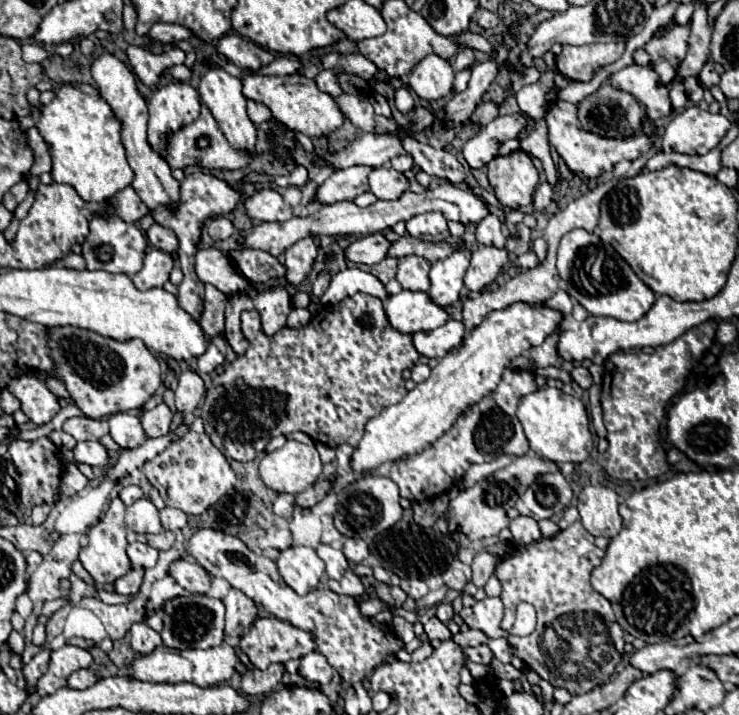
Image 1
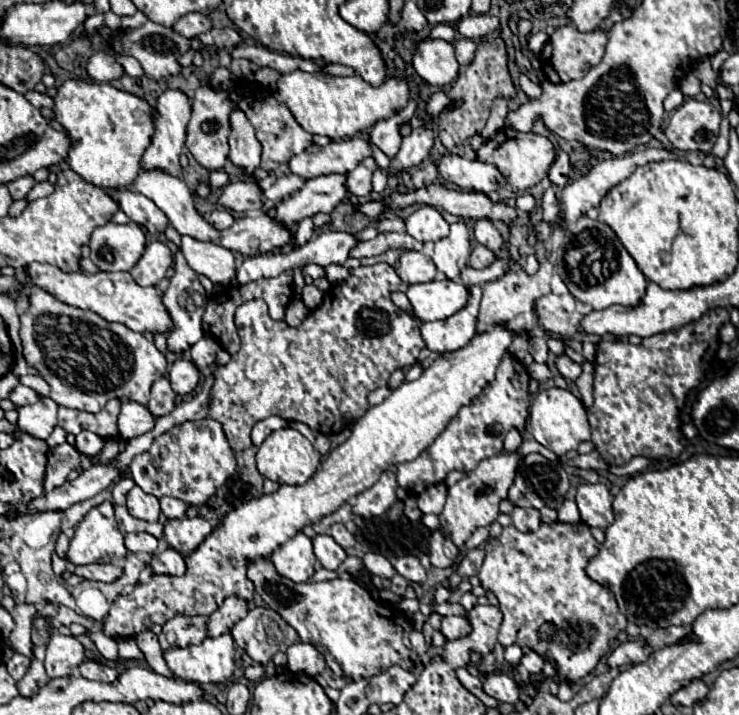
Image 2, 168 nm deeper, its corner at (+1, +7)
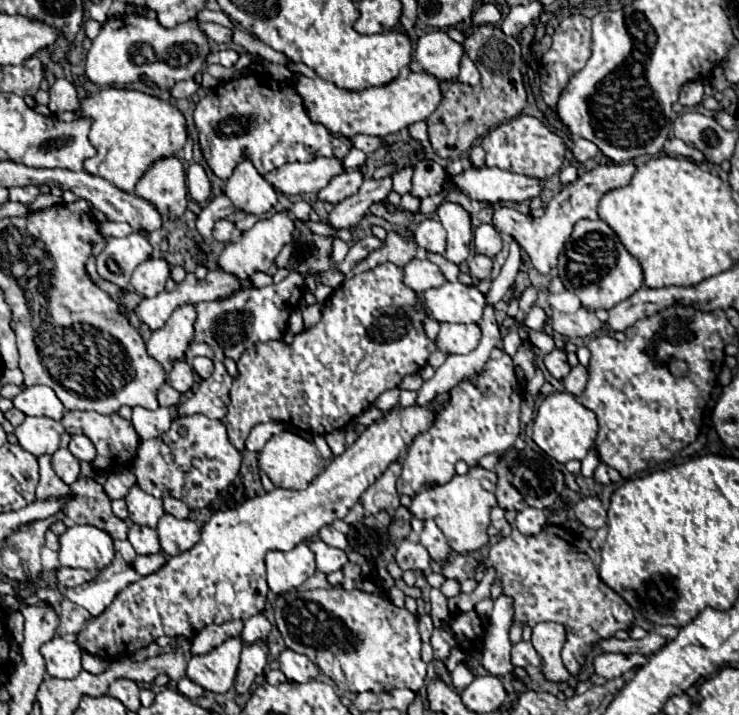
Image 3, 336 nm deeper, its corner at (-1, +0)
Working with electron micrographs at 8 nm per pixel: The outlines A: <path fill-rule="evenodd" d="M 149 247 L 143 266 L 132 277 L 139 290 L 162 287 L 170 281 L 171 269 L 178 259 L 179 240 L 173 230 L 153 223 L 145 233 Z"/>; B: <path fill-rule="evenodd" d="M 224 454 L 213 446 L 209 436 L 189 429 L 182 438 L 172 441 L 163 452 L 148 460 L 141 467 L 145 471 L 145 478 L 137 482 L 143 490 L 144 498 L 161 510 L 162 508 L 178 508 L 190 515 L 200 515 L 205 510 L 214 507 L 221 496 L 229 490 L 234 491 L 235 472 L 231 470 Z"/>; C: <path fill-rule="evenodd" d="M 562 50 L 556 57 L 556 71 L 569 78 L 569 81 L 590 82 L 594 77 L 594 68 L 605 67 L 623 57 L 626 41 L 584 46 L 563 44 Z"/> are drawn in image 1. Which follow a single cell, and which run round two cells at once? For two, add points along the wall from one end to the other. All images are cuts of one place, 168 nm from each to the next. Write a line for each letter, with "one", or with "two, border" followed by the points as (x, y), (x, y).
A: two, border (151, 247), (157, 247), (166, 251), (175, 261)
B: one
C: one

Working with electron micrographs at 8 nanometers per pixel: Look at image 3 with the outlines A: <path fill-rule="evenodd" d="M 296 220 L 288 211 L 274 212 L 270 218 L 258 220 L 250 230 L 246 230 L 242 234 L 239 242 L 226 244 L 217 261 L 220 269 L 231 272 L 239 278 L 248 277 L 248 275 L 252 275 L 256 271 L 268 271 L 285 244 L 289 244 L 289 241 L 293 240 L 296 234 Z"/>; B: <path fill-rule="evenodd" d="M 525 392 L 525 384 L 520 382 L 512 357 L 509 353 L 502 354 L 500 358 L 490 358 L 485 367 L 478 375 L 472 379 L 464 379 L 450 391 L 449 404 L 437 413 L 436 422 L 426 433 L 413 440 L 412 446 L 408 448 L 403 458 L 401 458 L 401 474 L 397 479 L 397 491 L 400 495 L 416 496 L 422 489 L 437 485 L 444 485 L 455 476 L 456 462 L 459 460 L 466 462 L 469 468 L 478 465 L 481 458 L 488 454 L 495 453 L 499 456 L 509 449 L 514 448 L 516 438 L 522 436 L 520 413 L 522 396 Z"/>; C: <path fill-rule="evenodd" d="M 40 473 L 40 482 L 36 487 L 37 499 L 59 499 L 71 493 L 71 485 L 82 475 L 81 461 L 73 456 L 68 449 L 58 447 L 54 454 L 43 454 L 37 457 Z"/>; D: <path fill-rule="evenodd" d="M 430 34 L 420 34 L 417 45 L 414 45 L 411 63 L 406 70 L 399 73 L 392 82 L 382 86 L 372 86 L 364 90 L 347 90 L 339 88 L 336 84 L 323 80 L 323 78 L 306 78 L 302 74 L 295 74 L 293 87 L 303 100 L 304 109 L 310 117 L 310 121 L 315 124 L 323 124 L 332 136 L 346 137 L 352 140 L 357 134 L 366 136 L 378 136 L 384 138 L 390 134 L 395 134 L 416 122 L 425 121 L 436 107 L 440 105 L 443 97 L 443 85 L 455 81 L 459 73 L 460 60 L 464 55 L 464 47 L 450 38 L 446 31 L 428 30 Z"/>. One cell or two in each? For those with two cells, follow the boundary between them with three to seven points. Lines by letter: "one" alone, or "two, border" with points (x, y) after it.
A: one
B: one
C: two, border (51, 454), (51, 468), (66, 484)
D: two, border (407, 68), (416, 71), (426, 71), (442, 85)

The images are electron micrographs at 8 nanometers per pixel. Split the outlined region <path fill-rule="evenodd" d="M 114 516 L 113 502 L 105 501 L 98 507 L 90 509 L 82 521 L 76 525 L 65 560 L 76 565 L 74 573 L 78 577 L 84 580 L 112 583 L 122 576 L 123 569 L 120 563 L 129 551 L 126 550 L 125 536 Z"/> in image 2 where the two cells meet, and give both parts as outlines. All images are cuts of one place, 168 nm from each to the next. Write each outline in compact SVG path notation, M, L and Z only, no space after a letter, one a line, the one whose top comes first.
M105 501L98 507L90 509L75 527L65 560L71 561L74 565L91 565L101 562L122 563L129 551L126 550L125 536L114 516L113 502L110 501Z
M101 562L91 565L76 565L74 573L84 580L112 583L122 576L123 569L120 564Z

